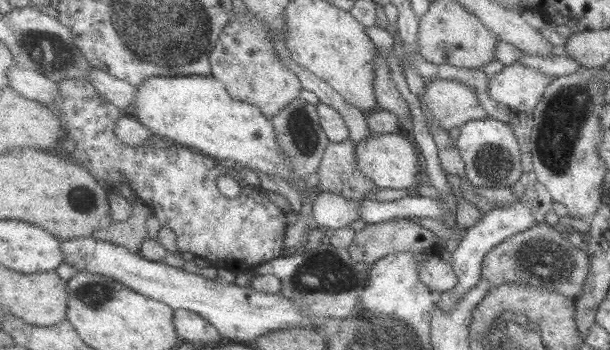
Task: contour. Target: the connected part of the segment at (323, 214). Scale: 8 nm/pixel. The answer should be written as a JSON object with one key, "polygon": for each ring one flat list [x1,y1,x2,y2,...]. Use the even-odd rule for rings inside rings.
{"polygon":[[324,190,313,202,313,214,321,229,333,231,360,220,360,207,362,201,350,200,332,191]]}

